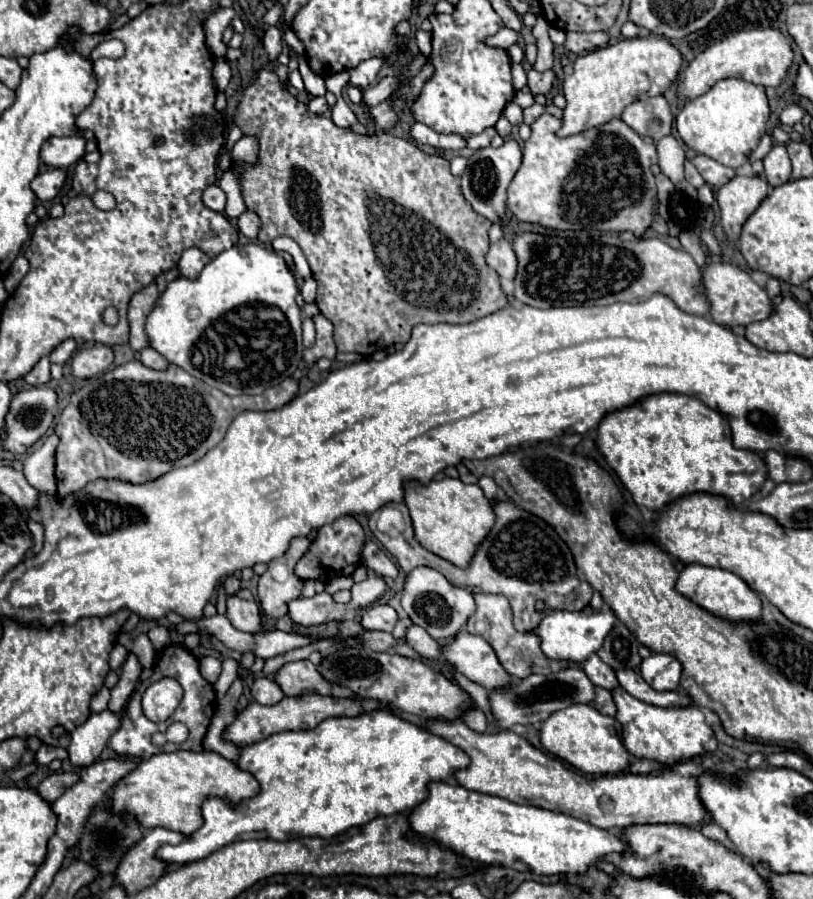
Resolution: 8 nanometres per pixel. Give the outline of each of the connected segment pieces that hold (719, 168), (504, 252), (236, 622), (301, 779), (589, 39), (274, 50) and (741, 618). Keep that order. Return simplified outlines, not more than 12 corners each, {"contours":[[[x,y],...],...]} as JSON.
{"contours":[[[696,155],[690,163],[708,185],[720,187],[736,175],[734,169]],[[506,239],[490,243],[486,263],[514,281],[518,261]],[[228,597],[226,617],[246,633],[262,629],[256,601]],[[386,709],[240,751],[252,799],[206,799],[192,863],[410,811],[468,755]],[[566,32],[566,52],[580,55],[606,47],[610,35]],[[272,25],[262,43],[268,57],[276,61],[282,51],[282,31]],[[690,563],[676,589],[730,623],[762,619],[760,595],[720,567]]]}

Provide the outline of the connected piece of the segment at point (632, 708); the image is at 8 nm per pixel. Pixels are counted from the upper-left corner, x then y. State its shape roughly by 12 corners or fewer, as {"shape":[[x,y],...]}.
{"shape":[[622,687],[624,745],[662,765],[702,757],[714,731],[698,705],[662,709]]}

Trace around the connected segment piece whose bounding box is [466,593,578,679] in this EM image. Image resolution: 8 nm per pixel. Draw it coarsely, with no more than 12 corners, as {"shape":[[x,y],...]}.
{"shape":[[476,593],[468,631],[518,679],[578,667],[550,661],[536,633],[514,629],[502,595]]}

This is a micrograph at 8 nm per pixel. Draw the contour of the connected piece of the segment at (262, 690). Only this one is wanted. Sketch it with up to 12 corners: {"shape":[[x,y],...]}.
{"shape":[[270,677],[256,679],[250,693],[262,705],[284,699],[282,689]]}

